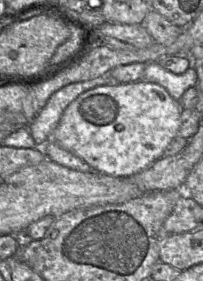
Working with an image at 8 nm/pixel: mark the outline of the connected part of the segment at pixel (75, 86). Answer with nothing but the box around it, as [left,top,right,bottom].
[27,73,121,147]

